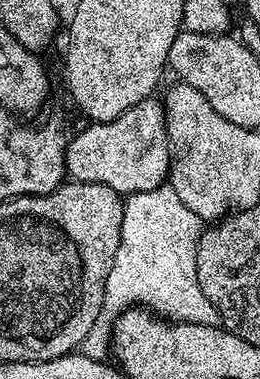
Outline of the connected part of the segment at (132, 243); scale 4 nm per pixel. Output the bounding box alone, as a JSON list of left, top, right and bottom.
[82,184,217,361]

